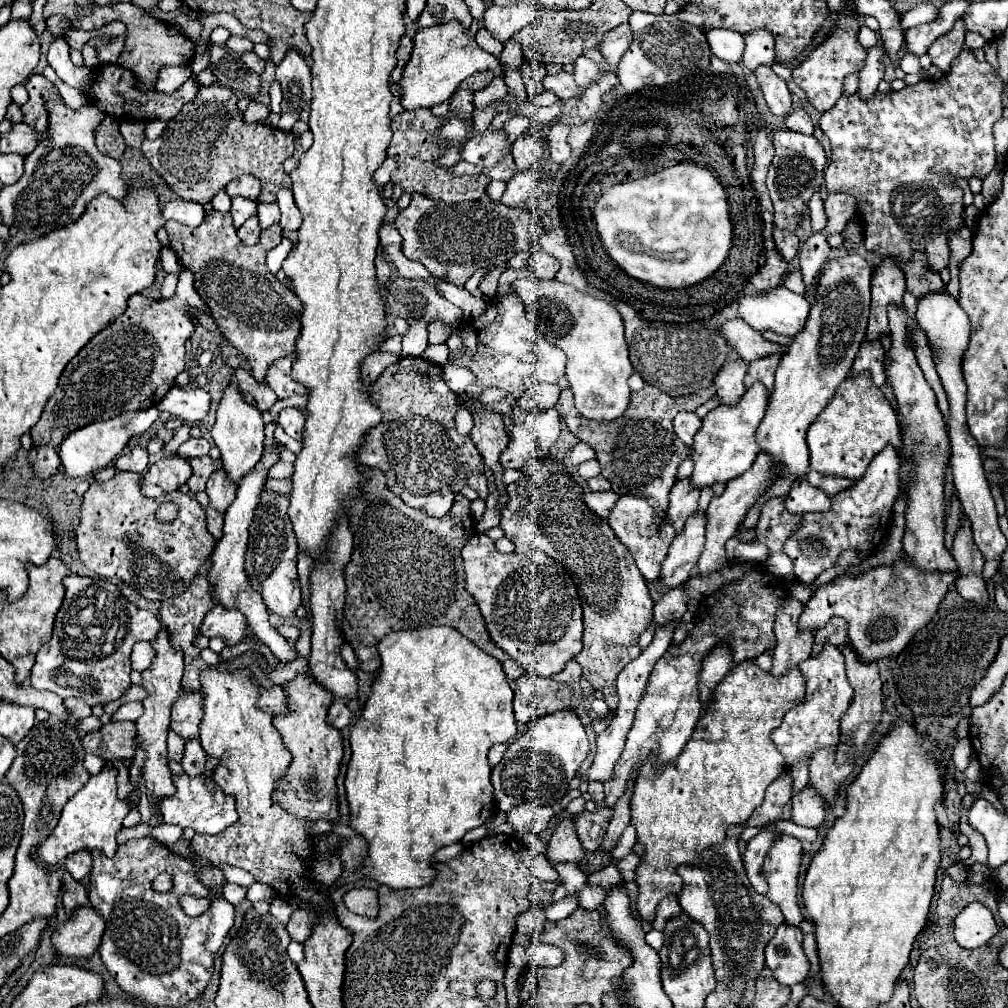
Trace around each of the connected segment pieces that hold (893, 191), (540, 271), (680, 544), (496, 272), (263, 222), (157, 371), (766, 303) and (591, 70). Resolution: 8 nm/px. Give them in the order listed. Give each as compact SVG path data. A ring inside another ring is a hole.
M963 48L951 70L935 80L927 78L915 86L905 86L901 92L879 94L865 104L853 96L841 96L837 104L819 120L819 128L831 140L831 160L825 168L825 184L829 192L847 192L857 198L863 214L865 246L883 256L909 256L909 248L921 248L929 256L933 268L943 270L949 262L947 232L963 226L963 190L953 184L955 176L987 176L995 166L993 124L1001 118L1003 82L987 62L979 62L969 48ZM929 170L945 176L951 186L943 186L939 176L929 176Z
M535 250L531 254L531 258L528 258L527 264L529 270L535 274L535 278L539 278L539 280L553 280L555 272L561 266L557 258L553 258L551 254L547 254L543 250Z
M695 512L685 524L685 532L681 536L675 536L675 540L671 542L669 554L661 564L659 582L663 588L677 588L689 578L701 556L703 544L705 544L705 514Z
M506 264L496 266L493 271L488 273L480 282L479 289L488 298L494 298L498 285L498 279L505 271Z
M259 202L257 204L257 218L259 218L259 226L261 228L269 228L271 224L279 224L281 212L277 208L275 202L267 204L267 202Z
M183 268L183 276L179 276L175 296L167 300L149 300L143 294L133 294L127 310L69 360L57 392L31 430L33 444L59 448L65 434L85 424L115 418L119 412L155 406L175 384L177 374L185 370L185 342L197 324L197 320L189 316L189 308L201 314L209 312L205 300L201 300L195 290L195 276L187 268Z
M777 288L777 292L769 292L769 296L753 294L739 304L739 314L751 328L759 332L773 330L791 338L803 330L809 312L811 304L805 296L793 294L787 288Z
M579 56L579 58L577 58L573 76L575 76L575 82L577 82L581 88L587 88L587 86L595 84L595 80L599 80L601 74L603 74L603 70L601 70L601 66L599 66L595 60L585 58L585 56Z

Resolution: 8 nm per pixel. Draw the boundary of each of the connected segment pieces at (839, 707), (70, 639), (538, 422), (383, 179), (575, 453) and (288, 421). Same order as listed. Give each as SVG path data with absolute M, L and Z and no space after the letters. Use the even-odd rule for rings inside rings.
M827 644L819 656L811 656L809 660L805 660L799 670L807 686L805 698L801 704L797 704L785 714L783 724L771 734L771 740L783 754L787 768L791 768L803 758L813 758L813 754L821 748L837 748L841 738L841 718L853 702L853 688L847 682L845 658L839 648Z
M71 574L65 578L65 590L53 636L41 646L41 652L37 652L31 670L31 686L37 690L51 690L61 698L81 696L91 706L117 700L131 688L129 656L133 644L139 640L153 640L161 632L161 622L153 612L129 602L111 580ZM93 626L99 626L101 636L85 636L89 630L95 630Z
M549 408L545 412L541 410L539 414L535 414L535 434L539 438L541 448L551 448L559 436L559 430L561 430L561 420L555 408Z
M387 156L385 162L375 170L375 184L387 184L391 180L391 174L397 170L397 160L393 156Z
M579 442L579 444L575 444L575 446L565 454L563 464L565 464L565 466L579 466L579 464L583 464L583 462L587 462L587 460L593 460L593 458L595 458L595 450L593 450L589 444Z
M283 408L279 412L279 418L277 422L283 426L283 430L295 438L295 440L301 440L301 432L303 432L303 426L305 426L305 416L299 408Z

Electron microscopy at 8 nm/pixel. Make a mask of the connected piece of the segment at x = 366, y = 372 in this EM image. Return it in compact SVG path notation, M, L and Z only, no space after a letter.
M375 352L375 356L367 356L365 364L363 364L363 376L367 382L377 380L377 376L381 376L381 372L395 364L399 360L401 354L393 354L393 352Z

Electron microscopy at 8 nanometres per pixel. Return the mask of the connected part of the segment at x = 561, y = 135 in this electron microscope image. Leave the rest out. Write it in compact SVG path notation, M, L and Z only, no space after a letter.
M553 124L549 134L547 134L547 142L549 142L549 154L553 162L561 164L561 144L569 144L569 126L565 124Z

